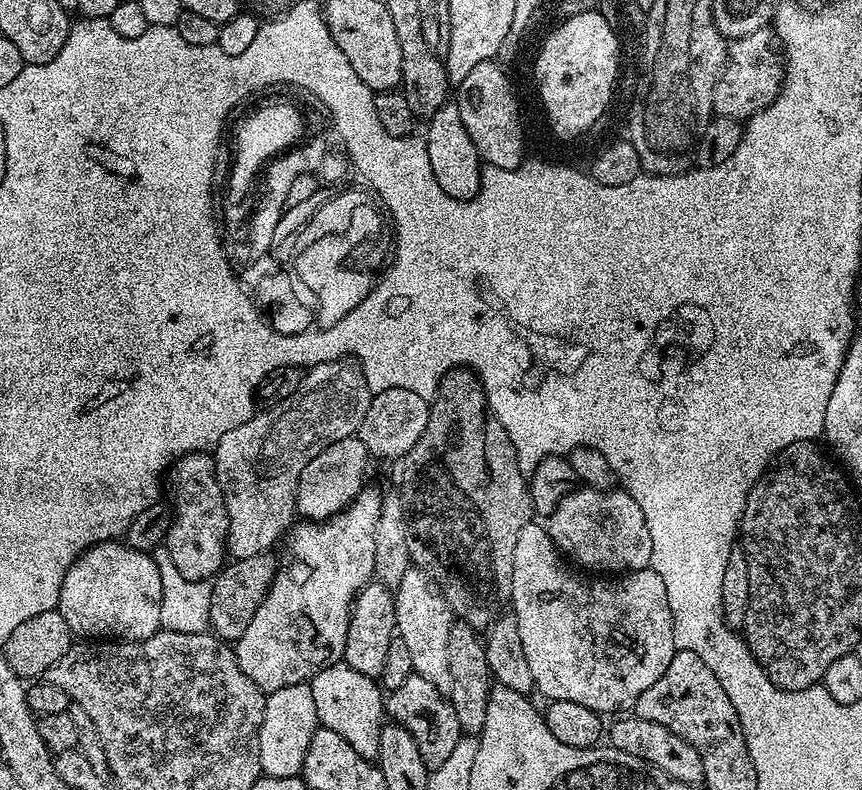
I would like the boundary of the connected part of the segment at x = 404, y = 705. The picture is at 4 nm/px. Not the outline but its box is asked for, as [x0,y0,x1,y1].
[386,675,460,772]

